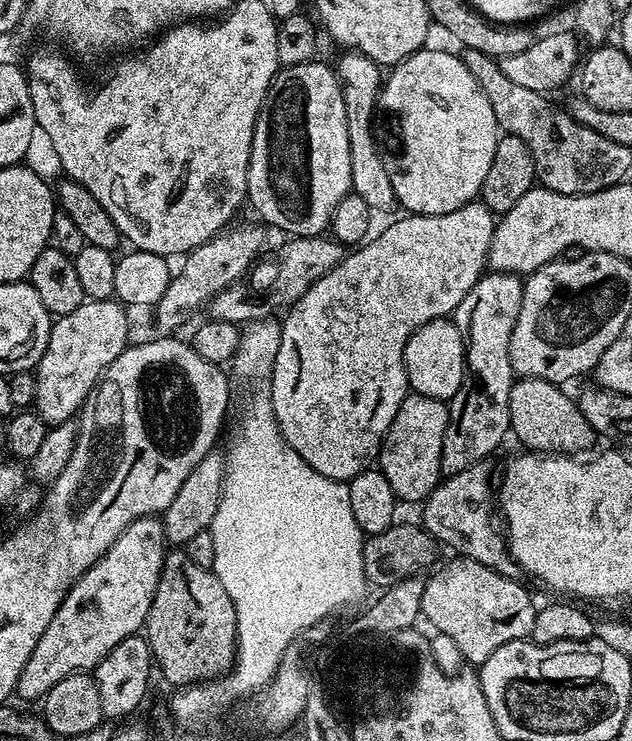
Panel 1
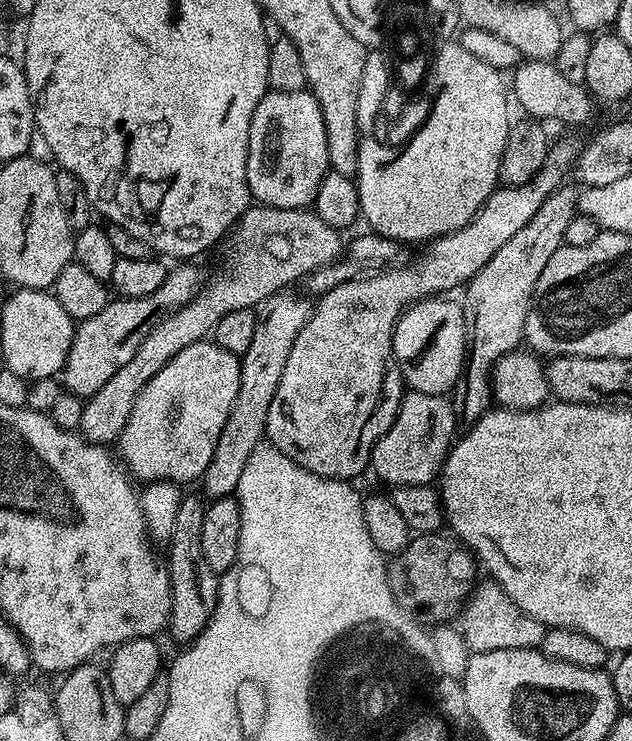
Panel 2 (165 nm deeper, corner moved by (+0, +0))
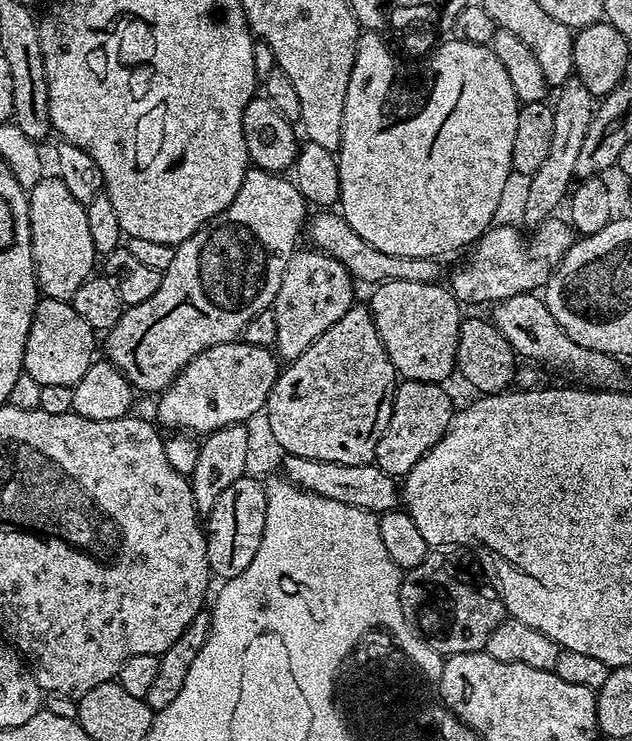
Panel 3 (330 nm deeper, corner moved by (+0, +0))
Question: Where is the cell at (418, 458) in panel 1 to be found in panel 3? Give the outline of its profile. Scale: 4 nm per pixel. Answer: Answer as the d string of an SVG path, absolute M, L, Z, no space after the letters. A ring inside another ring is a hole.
M406 379L397 383L392 417L382 438L378 438L376 447L374 463L383 472L397 478L407 476L410 470L414 470L416 463L444 437L454 415L452 400L444 387L443 383L431 384Z

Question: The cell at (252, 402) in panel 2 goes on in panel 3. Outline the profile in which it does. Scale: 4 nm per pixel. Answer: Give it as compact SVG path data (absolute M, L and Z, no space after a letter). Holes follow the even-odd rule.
M311 246L303 248L293 252L286 274L282 274L282 286L276 301L270 309L274 322L278 322L274 351L284 362L297 360L315 340L322 338L322 334L326 334L326 330L330 330L330 326L334 326L334 322L354 306L355 300L352 299L356 296L357 285L342 262Z

